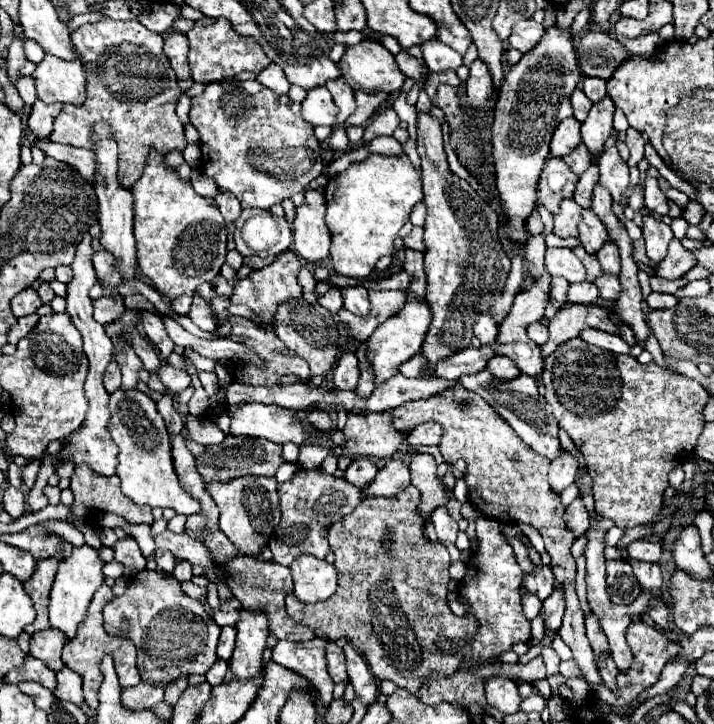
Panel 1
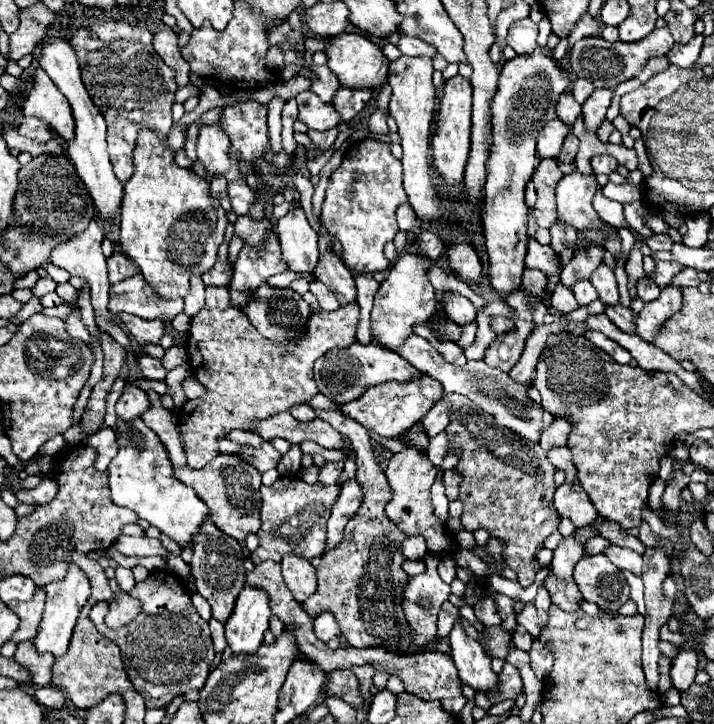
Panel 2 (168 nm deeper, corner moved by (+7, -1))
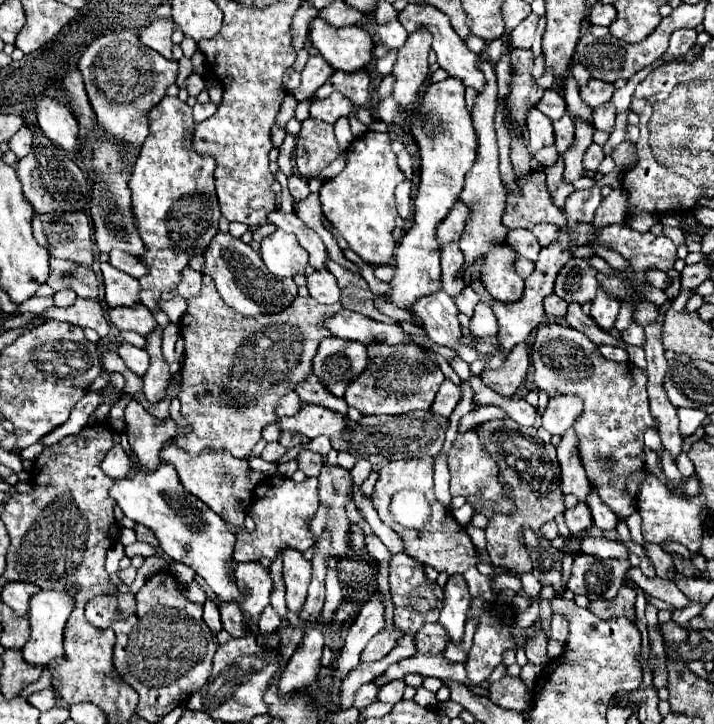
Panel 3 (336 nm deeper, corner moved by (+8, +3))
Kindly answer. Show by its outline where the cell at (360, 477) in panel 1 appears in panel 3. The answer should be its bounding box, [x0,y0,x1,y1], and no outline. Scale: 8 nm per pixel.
[297,449,325,477]

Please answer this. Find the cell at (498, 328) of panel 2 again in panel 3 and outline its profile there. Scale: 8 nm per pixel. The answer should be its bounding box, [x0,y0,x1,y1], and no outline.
[469,303,497,337]

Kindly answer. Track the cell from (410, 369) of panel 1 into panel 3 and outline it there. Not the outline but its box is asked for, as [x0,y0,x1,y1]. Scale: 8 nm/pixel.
[313,337,367,397]

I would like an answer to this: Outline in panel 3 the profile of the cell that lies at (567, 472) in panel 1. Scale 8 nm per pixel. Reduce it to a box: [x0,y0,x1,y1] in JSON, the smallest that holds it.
[541,395,583,435]

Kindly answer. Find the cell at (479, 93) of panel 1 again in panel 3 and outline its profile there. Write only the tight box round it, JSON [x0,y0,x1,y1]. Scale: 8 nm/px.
[385,77,477,309]

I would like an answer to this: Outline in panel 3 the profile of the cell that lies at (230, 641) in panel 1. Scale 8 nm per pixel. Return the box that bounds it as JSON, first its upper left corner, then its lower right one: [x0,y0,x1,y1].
[203,601,223,633]

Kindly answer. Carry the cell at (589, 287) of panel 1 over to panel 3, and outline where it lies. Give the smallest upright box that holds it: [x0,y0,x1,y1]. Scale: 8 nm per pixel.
[545,293,569,317]

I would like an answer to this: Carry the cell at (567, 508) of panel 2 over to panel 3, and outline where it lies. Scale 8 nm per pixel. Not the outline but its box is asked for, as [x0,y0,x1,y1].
[557,431,591,503]

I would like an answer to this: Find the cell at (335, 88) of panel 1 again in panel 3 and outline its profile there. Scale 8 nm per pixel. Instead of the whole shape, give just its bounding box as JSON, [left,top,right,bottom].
[293,55,333,101]

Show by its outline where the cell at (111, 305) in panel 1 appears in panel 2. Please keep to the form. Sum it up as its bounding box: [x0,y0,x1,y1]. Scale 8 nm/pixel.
[110,275,184,321]

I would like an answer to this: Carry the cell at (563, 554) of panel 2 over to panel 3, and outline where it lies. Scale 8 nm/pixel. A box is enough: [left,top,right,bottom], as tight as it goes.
[565,503,591,535]

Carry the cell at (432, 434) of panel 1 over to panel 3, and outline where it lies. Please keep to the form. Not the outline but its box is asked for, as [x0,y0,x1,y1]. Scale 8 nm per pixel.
[431,379,461,419]

